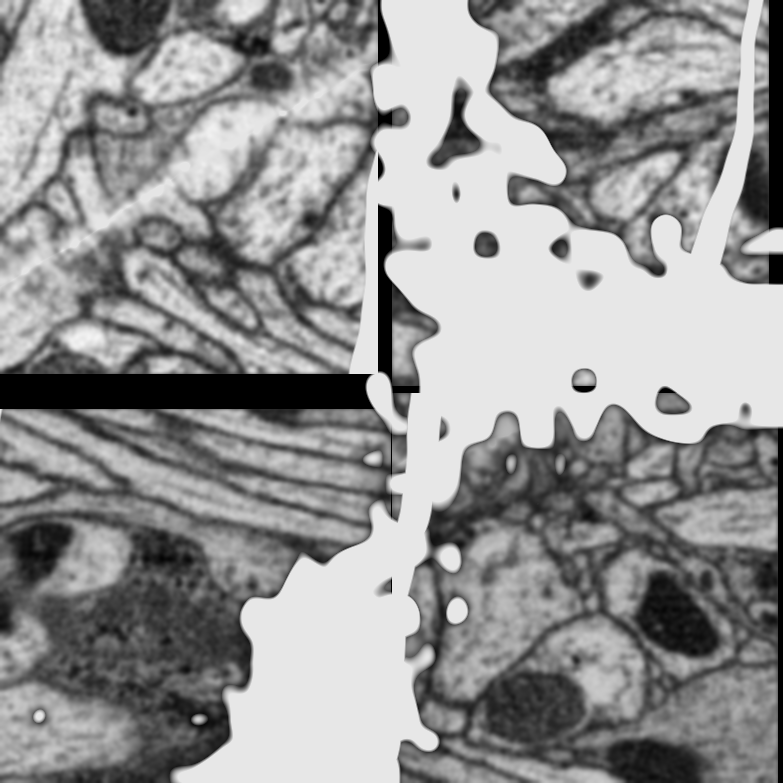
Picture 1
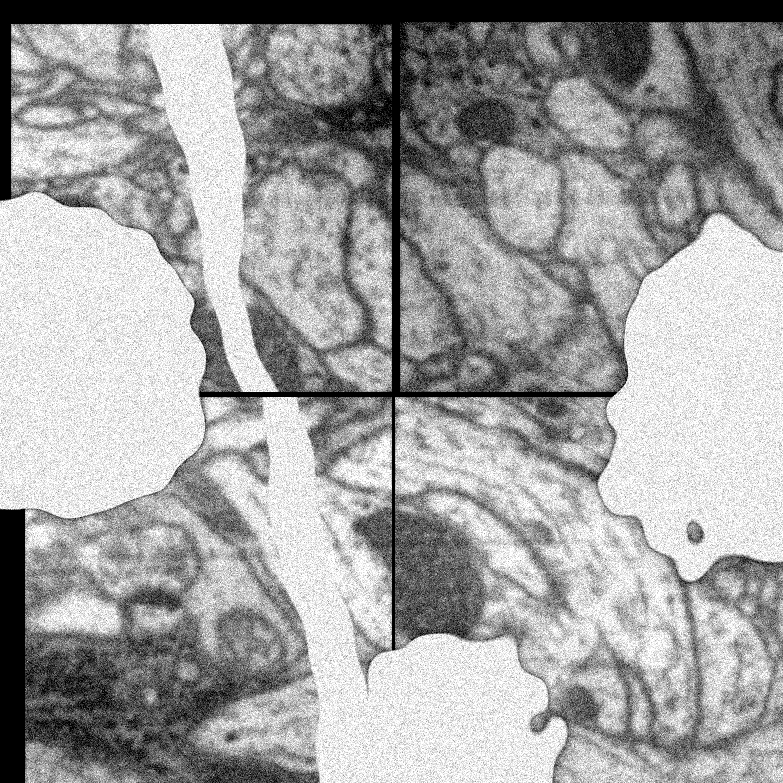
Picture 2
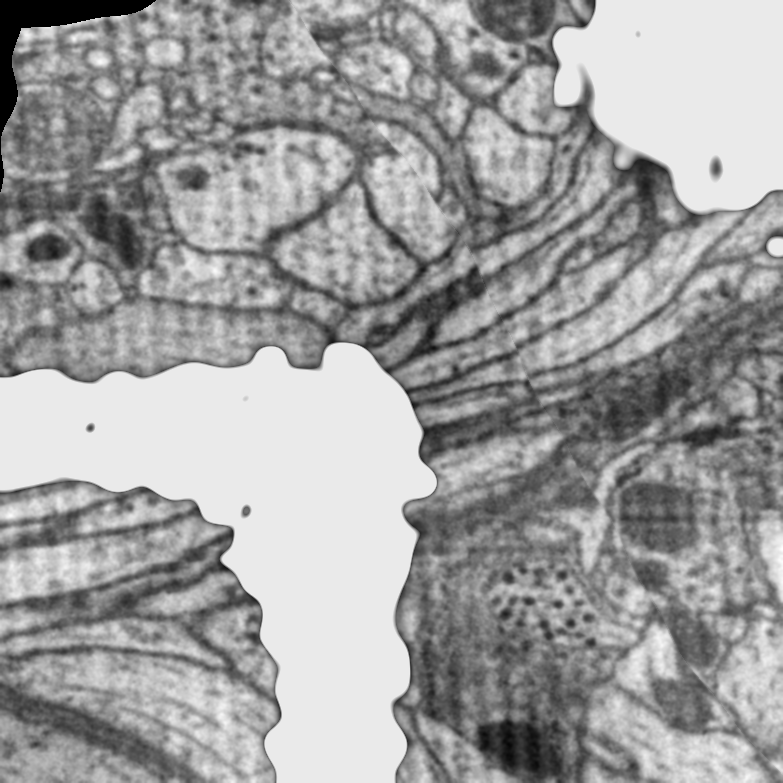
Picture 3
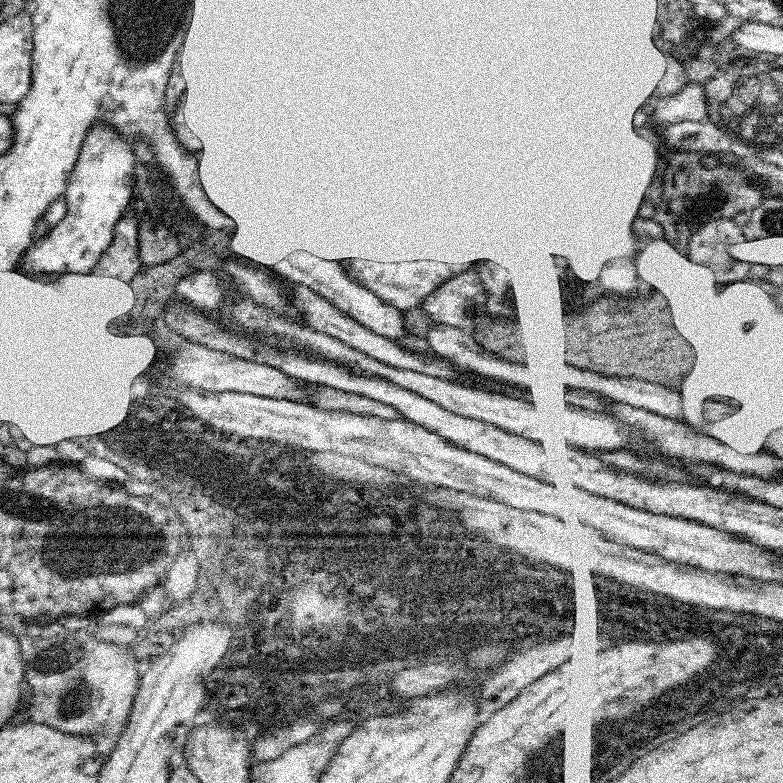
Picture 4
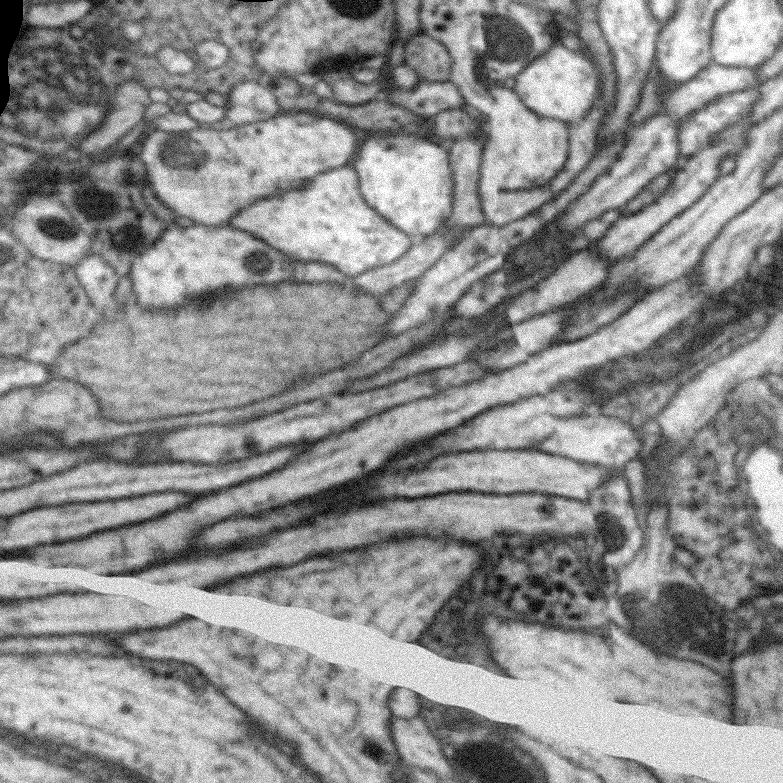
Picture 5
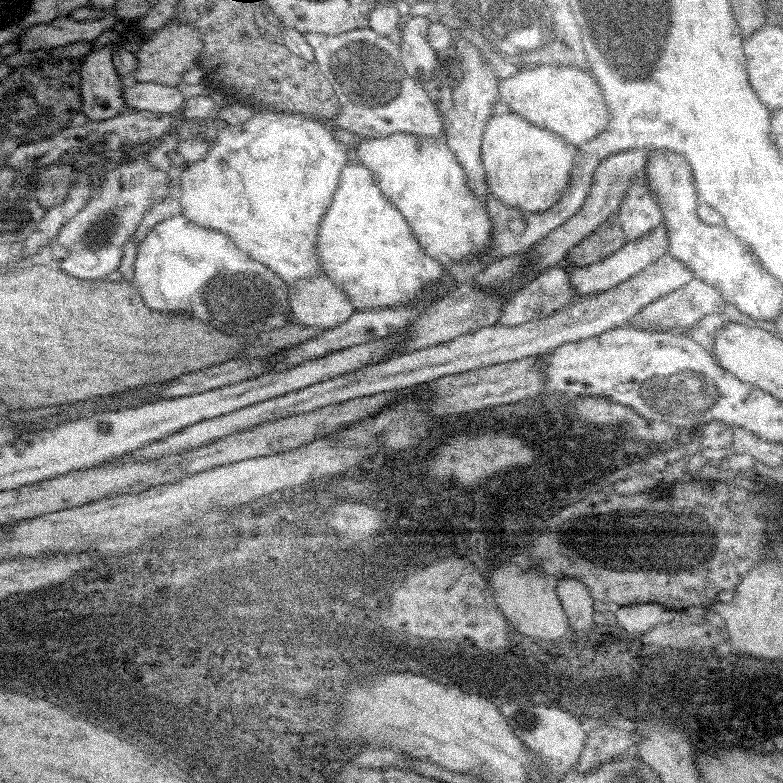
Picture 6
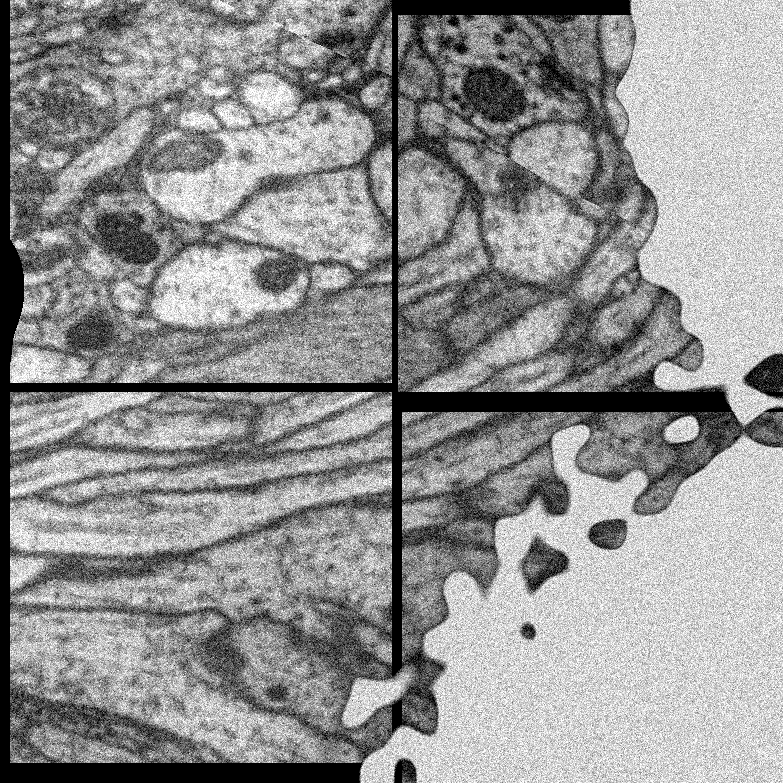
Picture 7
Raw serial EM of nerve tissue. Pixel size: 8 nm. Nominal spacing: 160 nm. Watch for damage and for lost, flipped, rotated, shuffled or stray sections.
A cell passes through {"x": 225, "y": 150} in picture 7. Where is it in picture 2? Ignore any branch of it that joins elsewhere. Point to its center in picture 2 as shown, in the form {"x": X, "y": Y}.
{"x": 291, "y": 236}

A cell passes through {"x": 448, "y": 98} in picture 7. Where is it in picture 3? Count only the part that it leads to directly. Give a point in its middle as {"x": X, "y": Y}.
{"x": 484, "y": 63}

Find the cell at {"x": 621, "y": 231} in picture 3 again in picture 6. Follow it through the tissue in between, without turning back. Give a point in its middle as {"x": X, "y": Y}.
{"x": 607, "y": 240}

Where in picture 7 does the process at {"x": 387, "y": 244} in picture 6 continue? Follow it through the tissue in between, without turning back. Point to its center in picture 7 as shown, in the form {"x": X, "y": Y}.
{"x": 330, "y": 217}

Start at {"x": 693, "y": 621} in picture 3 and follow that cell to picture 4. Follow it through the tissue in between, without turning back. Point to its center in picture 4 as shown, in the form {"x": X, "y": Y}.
{"x": 81, "y": 686}

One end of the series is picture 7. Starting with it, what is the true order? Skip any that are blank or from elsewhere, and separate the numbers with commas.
7, 5, 3, 4, 6, 1, 2

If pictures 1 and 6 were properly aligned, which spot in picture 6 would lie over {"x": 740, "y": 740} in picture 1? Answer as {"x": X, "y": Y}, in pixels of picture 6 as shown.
{"x": 50, "y": 338}

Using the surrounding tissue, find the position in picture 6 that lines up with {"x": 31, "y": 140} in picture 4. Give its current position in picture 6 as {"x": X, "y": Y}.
{"x": 740, "y": 138}

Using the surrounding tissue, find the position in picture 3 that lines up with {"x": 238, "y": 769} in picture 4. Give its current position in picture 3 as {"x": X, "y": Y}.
{"x": 534, "y": 782}

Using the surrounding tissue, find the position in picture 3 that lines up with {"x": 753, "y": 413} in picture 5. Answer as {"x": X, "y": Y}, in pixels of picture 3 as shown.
{"x": 743, "y": 429}

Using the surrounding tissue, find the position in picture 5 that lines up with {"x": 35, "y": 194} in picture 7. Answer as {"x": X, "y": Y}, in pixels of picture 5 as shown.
{"x": 22, "y": 185}

